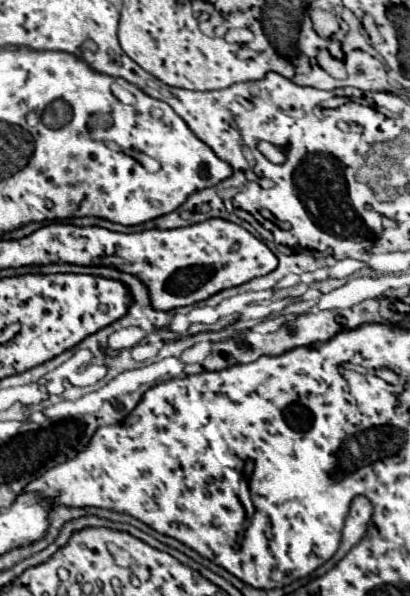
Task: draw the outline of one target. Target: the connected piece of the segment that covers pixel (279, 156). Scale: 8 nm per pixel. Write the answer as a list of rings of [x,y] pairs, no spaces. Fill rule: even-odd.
[[[258,142],[258,150],[260,150],[270,162],[274,162],[274,164],[284,164],[284,160],[286,160],[286,156],[284,156],[274,144],[270,144],[270,142]]]

